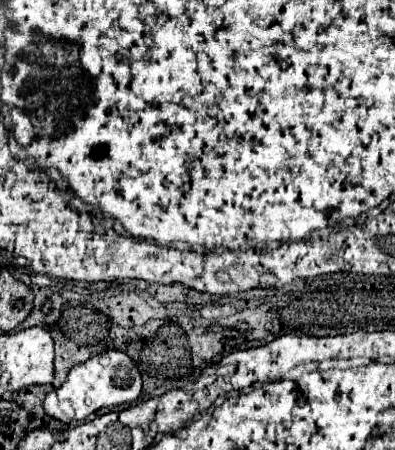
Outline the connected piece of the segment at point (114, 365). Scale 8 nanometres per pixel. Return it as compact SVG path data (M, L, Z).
M108 349L107 352L95 354L87 362L73 366L67 380L57 390L51 390L47 394L43 408L49 418L69 424L69 422L85 420L99 408L133 402L139 398L139 394L141 394L141 374L139 374L135 362L119 350Z

